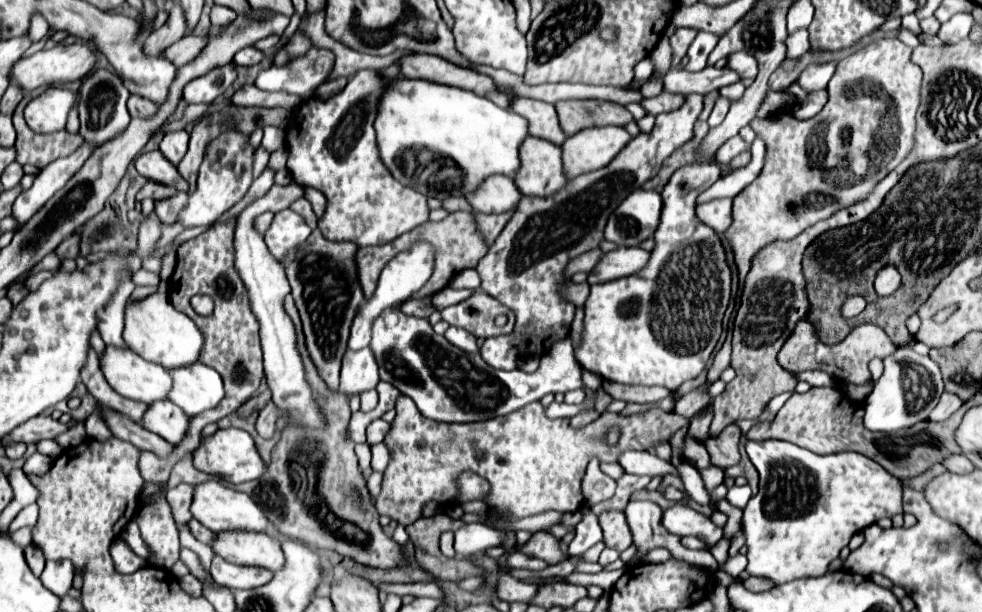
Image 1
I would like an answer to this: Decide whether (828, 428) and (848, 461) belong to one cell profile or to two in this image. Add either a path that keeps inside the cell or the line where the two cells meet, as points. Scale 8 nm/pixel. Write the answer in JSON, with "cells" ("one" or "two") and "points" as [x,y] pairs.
{"cells":"two","points":[[750,441],[785,440],[819,455],[847,451],[857,452],[877,462],[884,470],[887,470],[892,476],[903,482]]}

